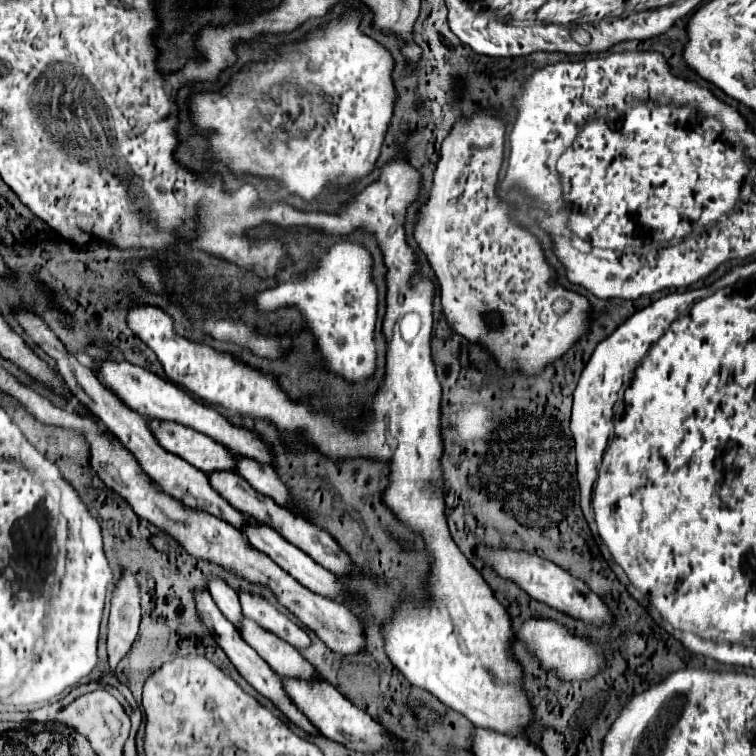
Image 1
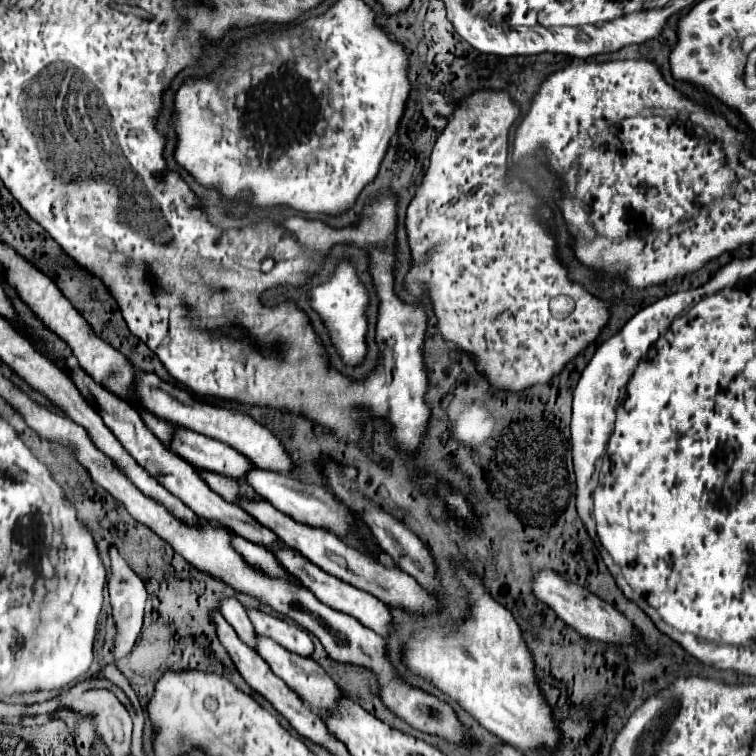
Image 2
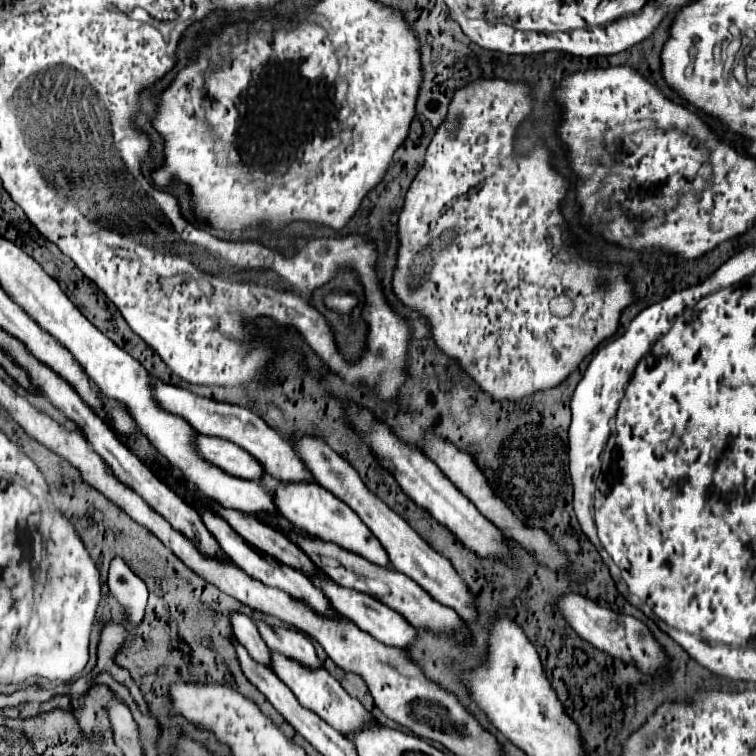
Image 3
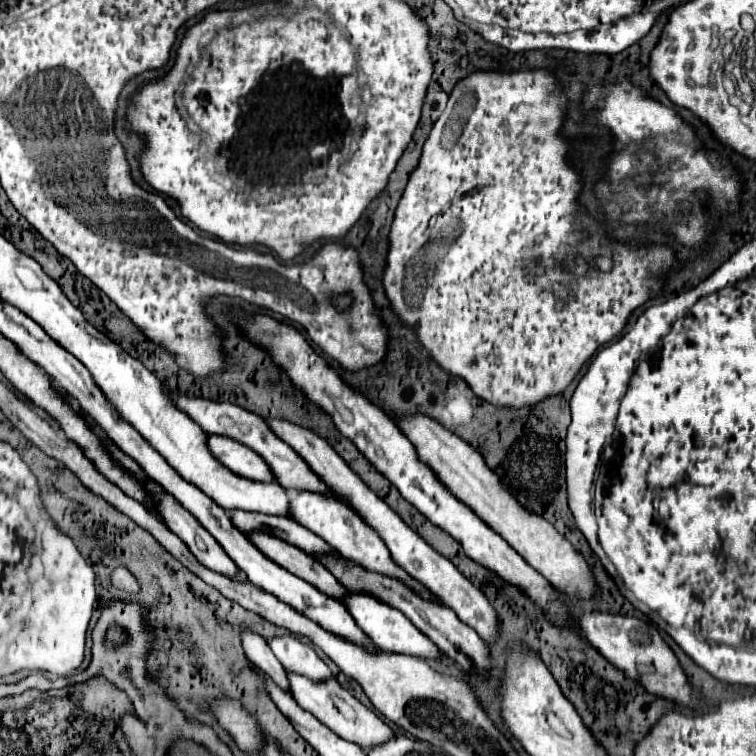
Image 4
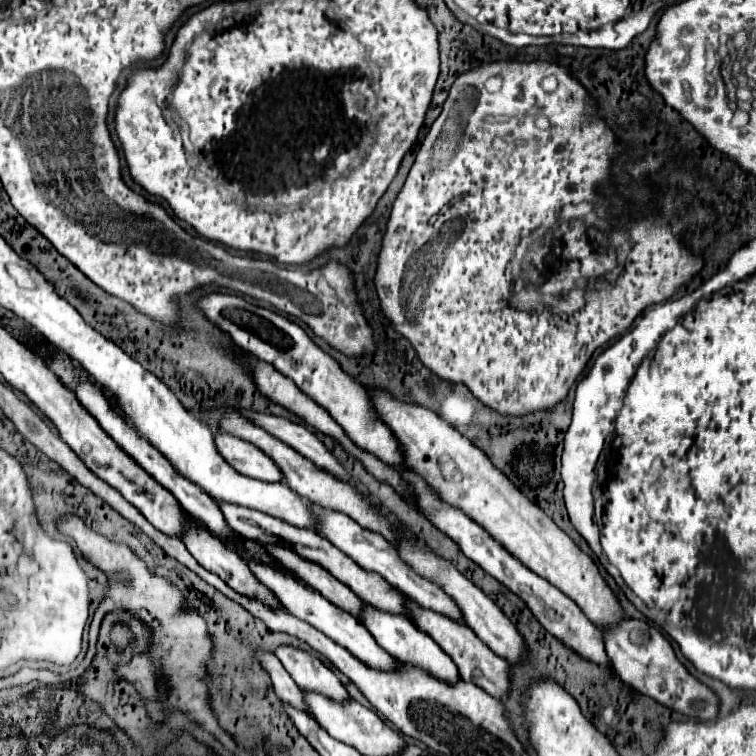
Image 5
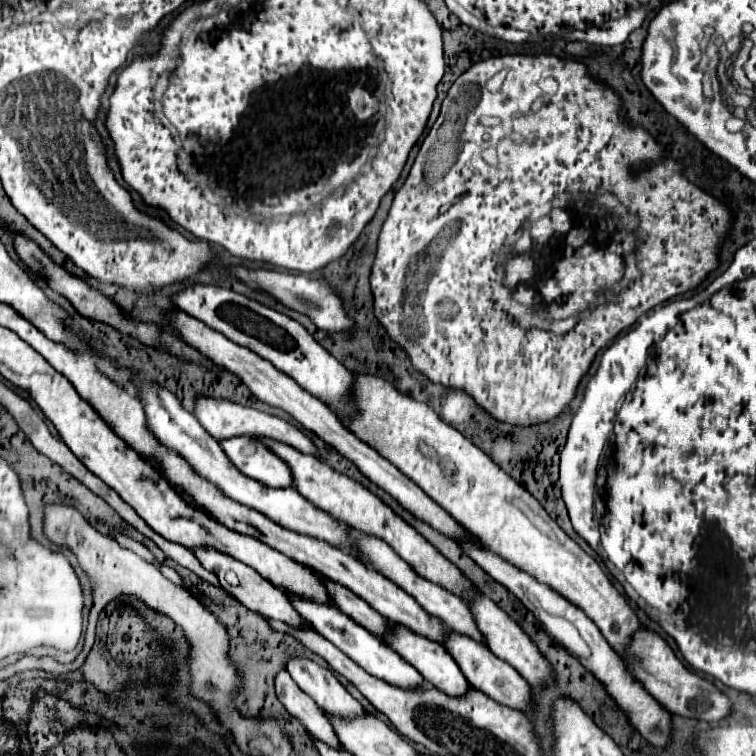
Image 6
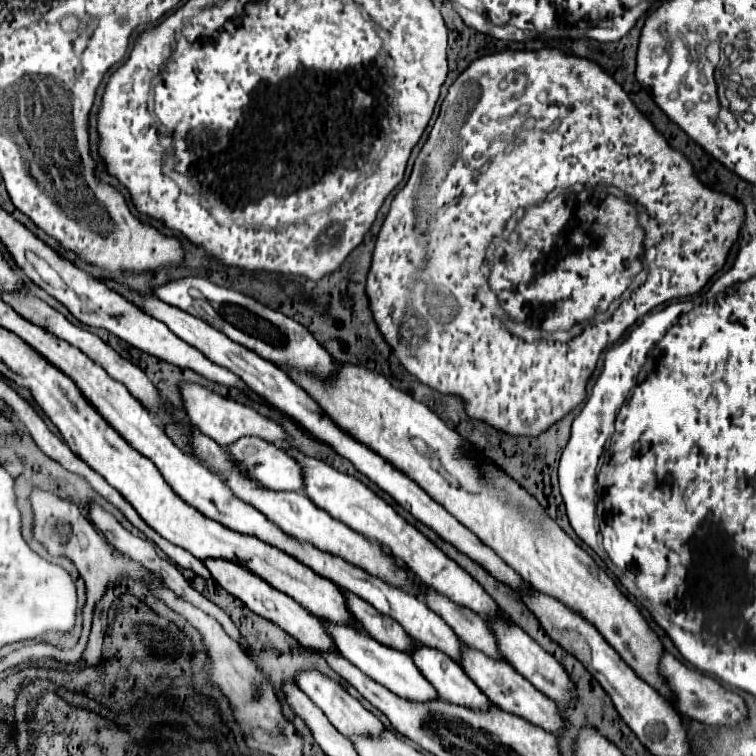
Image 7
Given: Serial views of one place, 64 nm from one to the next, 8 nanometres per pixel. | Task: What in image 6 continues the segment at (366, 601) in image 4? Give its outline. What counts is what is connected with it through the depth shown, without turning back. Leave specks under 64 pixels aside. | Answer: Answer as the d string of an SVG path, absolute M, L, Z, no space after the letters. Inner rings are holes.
M390 622L390 626L386 628L386 632L380 638L386 646L390 646L394 652L398 652L408 664L412 664L424 678L426 682L434 682L434 686L438 686L440 690L448 690L448 694L462 694L462 690L466 690L466 686L470 686L466 682L466 678L462 678L462 672L458 670L458 664L452 660L452 656L442 650L442 646L426 636L420 636L416 632L412 632L410 628Z

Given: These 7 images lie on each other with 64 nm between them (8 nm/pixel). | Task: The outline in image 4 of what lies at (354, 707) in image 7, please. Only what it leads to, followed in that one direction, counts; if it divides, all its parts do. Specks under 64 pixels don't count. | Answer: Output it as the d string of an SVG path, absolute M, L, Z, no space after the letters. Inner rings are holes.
M294 634L272 636L268 638L268 646L286 670L294 670L296 674L314 680L332 678L330 668L316 656L312 646L300 642Z

